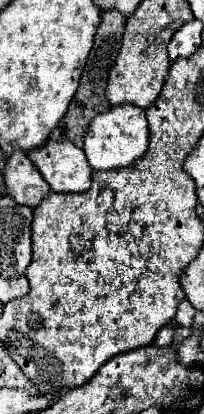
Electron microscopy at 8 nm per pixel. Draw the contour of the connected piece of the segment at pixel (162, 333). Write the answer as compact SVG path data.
M166 325L166 327L162 327L160 331L158 331L158 335L156 335L156 339L154 339L154 343L152 345L156 345L156 347L166 347L166 345L170 345L172 343L172 337L174 337L174 331L176 331L176 327L172 325Z

